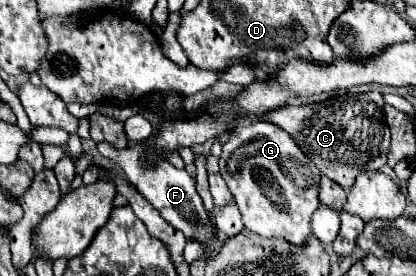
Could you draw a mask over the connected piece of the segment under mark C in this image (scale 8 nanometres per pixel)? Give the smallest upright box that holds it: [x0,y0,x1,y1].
[266,91,390,187]

